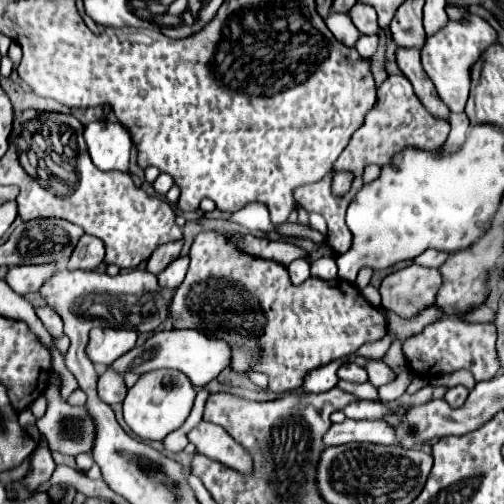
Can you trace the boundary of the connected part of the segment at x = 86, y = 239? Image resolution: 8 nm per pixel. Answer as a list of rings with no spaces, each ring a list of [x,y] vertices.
[[[83,235],[67,263],[67,269],[95,269],[105,257],[105,245],[93,235]]]

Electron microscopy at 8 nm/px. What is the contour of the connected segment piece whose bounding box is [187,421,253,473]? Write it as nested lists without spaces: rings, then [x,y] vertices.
[[[201,421],[195,429],[189,431],[187,439],[197,447],[199,453],[221,461],[241,473],[251,473],[253,471],[253,463],[249,453],[231,439],[231,435],[227,431],[223,431],[219,425]]]

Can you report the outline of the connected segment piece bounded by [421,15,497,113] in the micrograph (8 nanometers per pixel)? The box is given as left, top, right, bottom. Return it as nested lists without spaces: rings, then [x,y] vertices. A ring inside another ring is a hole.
[[[471,15],[467,23],[449,21],[435,35],[427,37],[427,43],[421,51],[423,69],[429,75],[429,79],[433,81],[433,85],[435,85],[439,97],[443,99],[443,103],[453,113],[461,113],[465,109],[465,103],[467,103],[467,97],[469,97],[469,85],[471,85],[471,77],[469,77],[471,65],[495,41],[497,41],[495,29],[485,19],[481,19],[479,15]]]

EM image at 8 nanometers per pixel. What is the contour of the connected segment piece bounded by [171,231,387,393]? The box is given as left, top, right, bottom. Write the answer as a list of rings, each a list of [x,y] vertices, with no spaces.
[[[203,231],[195,237],[191,245],[191,265],[185,281],[177,287],[177,293],[171,301],[173,327],[177,329],[197,329],[209,335],[215,335],[231,345],[233,351],[233,369],[247,371],[249,367],[261,371],[271,381],[271,391],[287,393],[303,385],[303,379],[309,371],[329,365],[335,359],[349,357],[357,353],[363,343],[379,341],[385,333],[383,315],[367,303],[367,299],[357,291],[353,283],[343,279],[317,279],[309,277],[301,285],[293,285],[285,265],[253,257],[237,249],[223,233]]]

